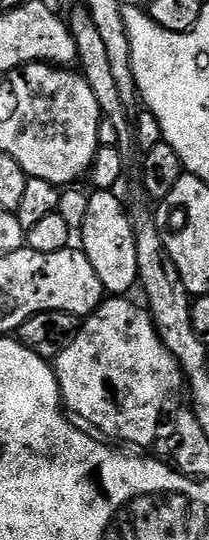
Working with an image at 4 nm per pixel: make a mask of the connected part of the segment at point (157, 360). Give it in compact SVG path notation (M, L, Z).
M121 295L110 296L102 300L101 306L94 313L82 320L81 329L75 335L75 343L71 343L71 347L67 347L67 351L63 351L63 355L55 359L57 385L61 389L64 408L74 418L82 417L86 426L94 425L89 427L98 434L106 433L101 435L106 438L114 437L109 439L129 447L152 446L156 442L157 430L160 429L163 414L166 412L165 404L177 388L182 388L183 374L167 347L161 345L148 308L141 306L140 309L135 302L129 300L133 299L126 299Z

